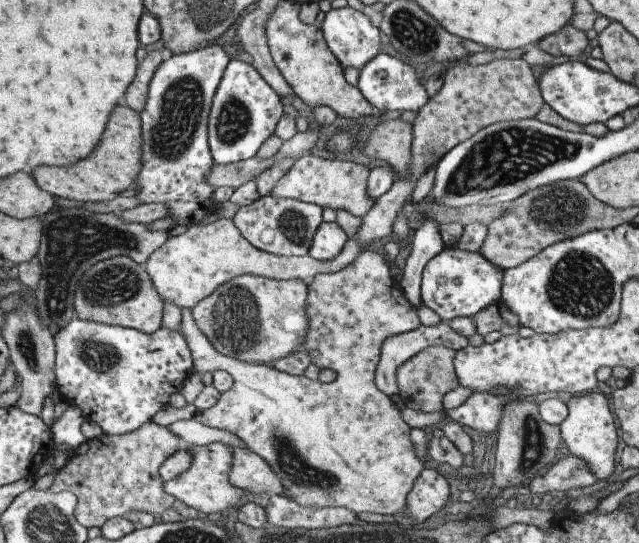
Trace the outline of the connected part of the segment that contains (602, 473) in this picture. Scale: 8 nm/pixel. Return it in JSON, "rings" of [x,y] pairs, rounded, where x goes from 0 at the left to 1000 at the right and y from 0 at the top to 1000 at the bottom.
{"rings":[[[922,720],[892,731],[884,744],[887,764],[873,781],[881,825],[892,840],[911,843],[936,882],[956,884],[964,875],[959,832],[966,821],[966,792],[959,783],[959,761],[953,755],[953,737],[941,722]]]}

